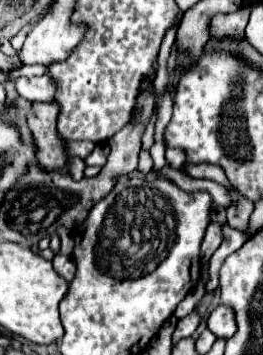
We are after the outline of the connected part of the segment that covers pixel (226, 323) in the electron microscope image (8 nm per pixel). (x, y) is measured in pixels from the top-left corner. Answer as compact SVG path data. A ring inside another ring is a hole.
M216 307L208 317L208 329L216 335L216 339L230 339L236 333L236 321L230 307Z

